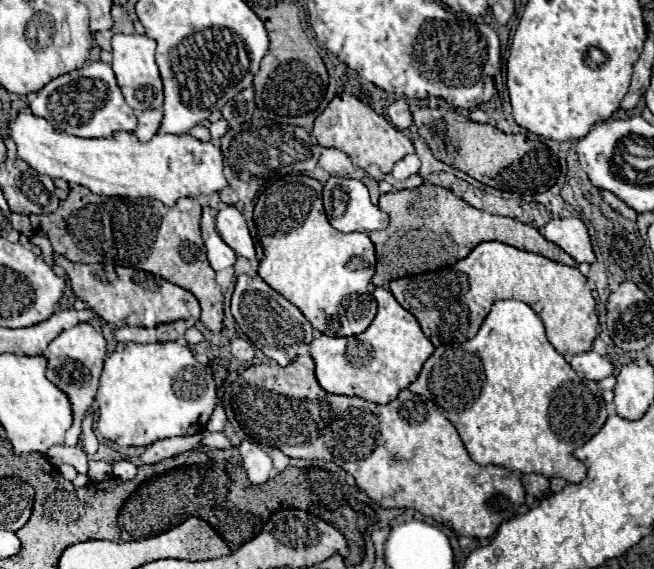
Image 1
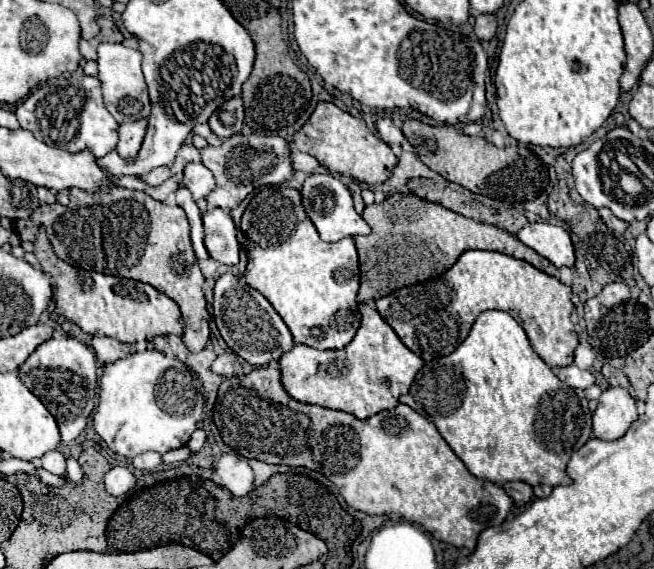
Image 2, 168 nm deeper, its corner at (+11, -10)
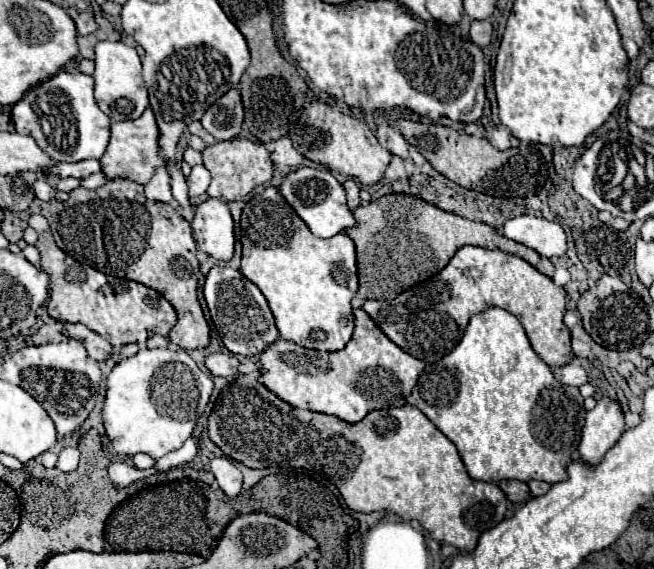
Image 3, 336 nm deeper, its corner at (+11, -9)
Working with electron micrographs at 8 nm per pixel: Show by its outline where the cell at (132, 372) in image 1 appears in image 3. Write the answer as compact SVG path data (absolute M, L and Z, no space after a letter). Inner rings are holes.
M141 349L133 357L121 359L107 377L107 395L103 403L103 425L115 453L121 457L147 453L153 459L159 459L165 453L179 449L191 437L197 419L203 415L209 403L211 391L213 381L197 367L197 363L183 349Z

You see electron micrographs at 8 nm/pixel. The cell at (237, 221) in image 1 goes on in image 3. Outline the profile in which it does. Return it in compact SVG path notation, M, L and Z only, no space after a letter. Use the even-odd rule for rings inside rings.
M209 197L199 203L191 227L193 239L201 251L219 261L229 261L233 257L233 219L225 201Z

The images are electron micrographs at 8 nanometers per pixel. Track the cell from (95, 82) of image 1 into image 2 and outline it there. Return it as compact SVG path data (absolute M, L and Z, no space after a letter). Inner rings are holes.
M69 76L49 80L17 104L15 116L21 128L33 132L37 140L69 152L81 152L85 148L91 148L93 154L101 158L115 150L119 140L119 124L109 114L109 110L105 110L101 82L95 76Z

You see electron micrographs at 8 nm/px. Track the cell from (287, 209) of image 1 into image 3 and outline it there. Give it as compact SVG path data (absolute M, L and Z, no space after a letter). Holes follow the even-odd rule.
M267 187L263 193L253 195L241 213L241 273L253 281L265 295L281 339L293 341L305 349L339 351L353 335L353 311L351 299L357 293L357 265L355 245L345 233L337 233L331 239L315 237L299 215L287 205L275 187Z

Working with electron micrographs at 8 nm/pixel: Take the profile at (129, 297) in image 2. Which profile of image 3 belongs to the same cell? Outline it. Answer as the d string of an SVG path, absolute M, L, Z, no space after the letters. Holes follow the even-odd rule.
M31 215L29 225L39 233L39 241L35 247L41 253L41 269L51 279L47 313L53 319L81 323L105 337L113 347L121 347L127 343L144 344L147 337L153 337L157 333L167 335L171 327L177 323L175 309L157 291L135 281L121 281L121 291L115 291L109 285L107 275L99 273L97 269L85 269L81 263L77 263L73 257L61 251L55 245L49 223L43 215Z

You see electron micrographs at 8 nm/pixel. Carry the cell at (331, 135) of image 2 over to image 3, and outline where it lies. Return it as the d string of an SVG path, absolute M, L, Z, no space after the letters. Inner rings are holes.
M321 101L307 105L299 119L299 125L291 133L291 141L293 147L297 151L301 149L301 153L313 163L321 163L333 173L355 177L361 185L375 185L383 177L391 161L391 153L379 145L377 137L363 119L349 117Z

